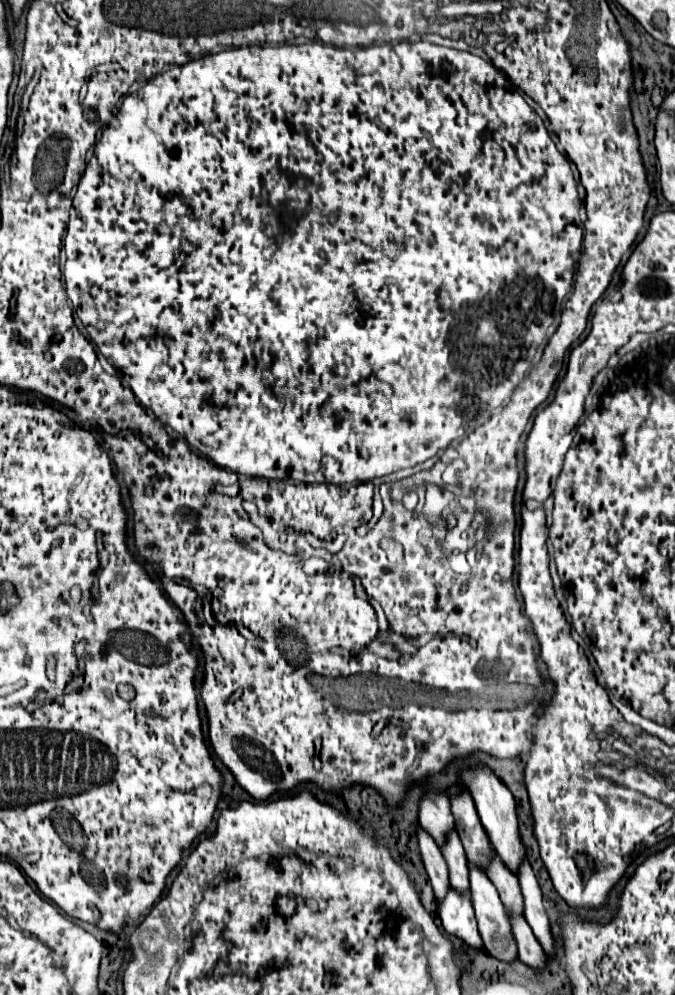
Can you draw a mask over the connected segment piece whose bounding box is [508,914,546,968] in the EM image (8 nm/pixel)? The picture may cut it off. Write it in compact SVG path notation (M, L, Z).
M508 914L508 920L512 926L514 940L518 944L520 960L524 964L528 964L530 968L542 968L546 962L546 954L544 954L540 942L536 940L536 936L532 934L532 928L524 920L524 916L522 914Z

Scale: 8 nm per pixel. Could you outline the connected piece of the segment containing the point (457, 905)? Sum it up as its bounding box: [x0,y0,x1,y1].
[438,888,482,948]

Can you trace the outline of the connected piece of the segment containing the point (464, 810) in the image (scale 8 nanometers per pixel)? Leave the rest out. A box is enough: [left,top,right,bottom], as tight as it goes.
[450,786,490,868]

